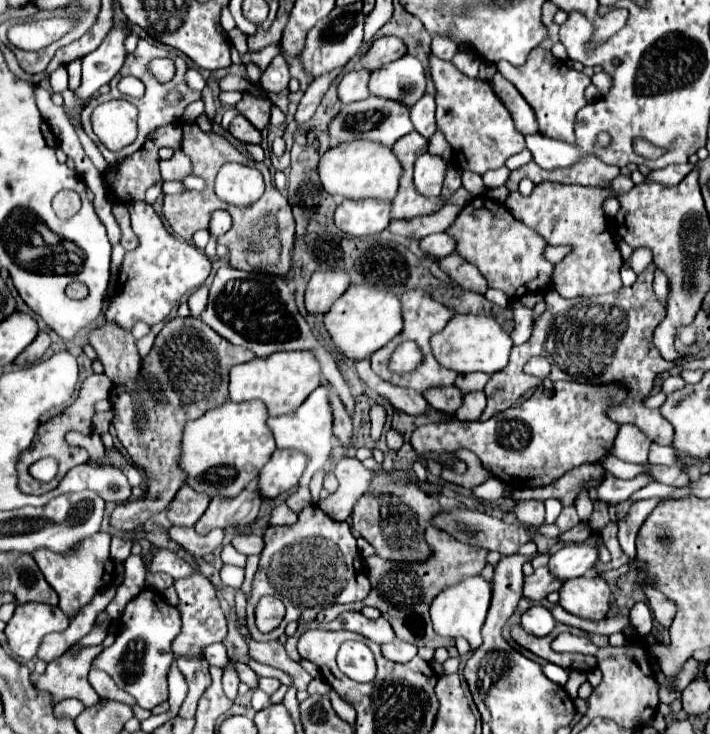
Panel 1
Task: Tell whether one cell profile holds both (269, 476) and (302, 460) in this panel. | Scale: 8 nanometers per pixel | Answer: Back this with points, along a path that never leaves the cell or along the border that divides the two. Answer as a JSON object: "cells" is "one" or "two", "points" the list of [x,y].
{"cells":"one","points":[[270,474],[280,468]]}

